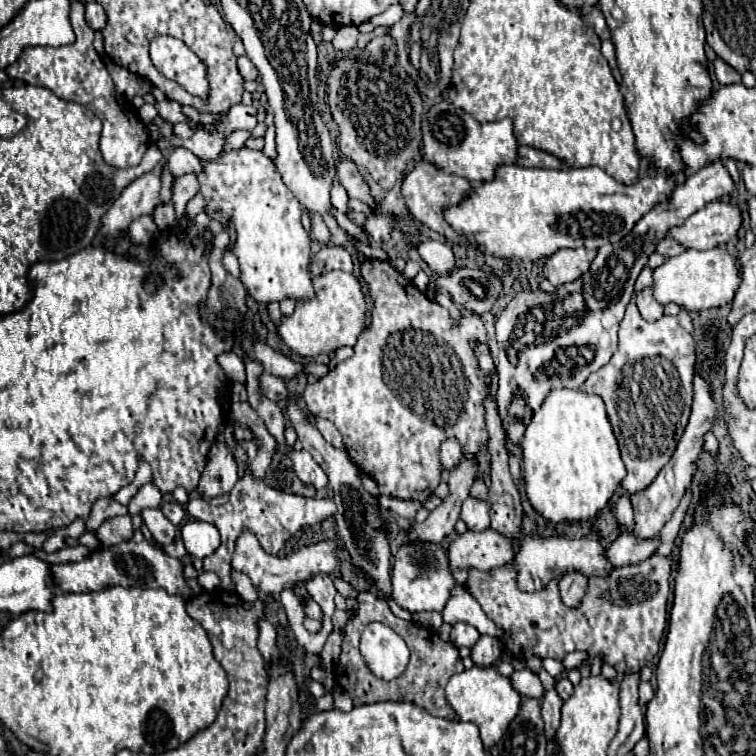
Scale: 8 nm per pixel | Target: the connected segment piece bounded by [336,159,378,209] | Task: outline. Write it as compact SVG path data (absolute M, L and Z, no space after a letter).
M342 159L342 161L338 163L338 167L336 167L336 177L338 177L338 181L346 187L346 191L348 191L350 197L356 197L356 199L368 203L372 209L378 207L378 203L374 201L374 197L372 197L368 185L366 185L366 181L364 181L364 177L360 175L360 171L356 169L356 165L354 165L350 159Z

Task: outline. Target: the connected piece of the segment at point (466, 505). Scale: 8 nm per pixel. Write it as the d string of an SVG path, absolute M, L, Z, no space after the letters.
M468 495L466 501L462 503L460 519L468 525L470 531L484 531L484 529L488 529L490 527L490 515L488 515L486 501Z

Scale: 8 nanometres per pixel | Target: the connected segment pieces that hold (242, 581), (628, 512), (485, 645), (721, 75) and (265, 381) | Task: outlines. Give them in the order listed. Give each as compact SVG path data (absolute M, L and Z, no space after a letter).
M232 569L232 581L234 581L234 585L236 585L236 593L238 593L244 601L256 601L258 591L256 591L256 587L252 585L252 581L250 581L248 575Z
M624 493L618 499L614 515L618 517L618 525L622 525L622 531L632 531L634 529L634 515L632 515L632 503L630 503L630 495L628 493Z
M482 635L478 643L472 647L472 661L474 665L494 665L502 655L500 641L496 637Z
M716 59L714 61L714 71L716 71L716 77L718 77L720 85L740 83L740 73L736 69L732 69L730 65L726 65L722 59Z
M262 373L258 377L258 383L260 383L260 391L272 399L272 401L286 401L288 399L288 389L286 389L286 383L270 373Z

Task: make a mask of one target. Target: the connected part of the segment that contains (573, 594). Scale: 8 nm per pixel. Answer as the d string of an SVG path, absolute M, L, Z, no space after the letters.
M572 571L572 573L566 573L560 581L558 581L558 587L560 587L560 595L562 595L562 601L568 605L568 607L576 607L580 603L580 599L584 597L586 593L586 587L588 587L588 577L578 573L578 571Z

